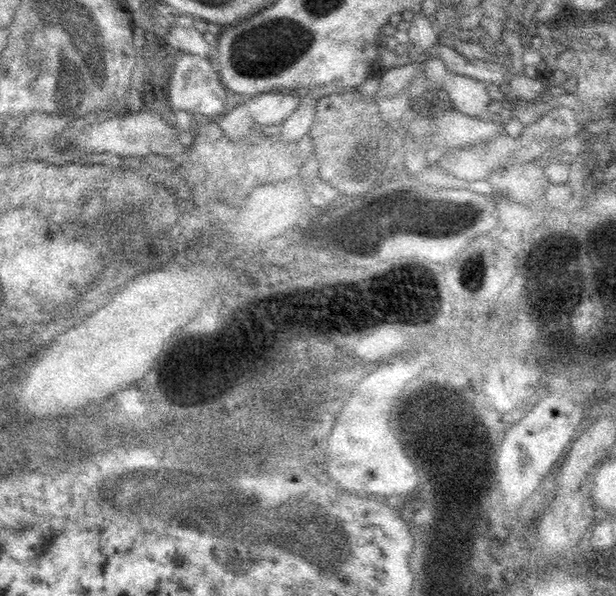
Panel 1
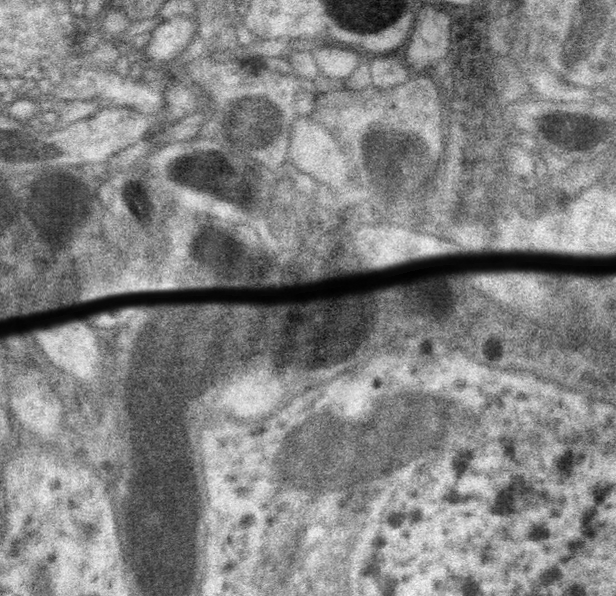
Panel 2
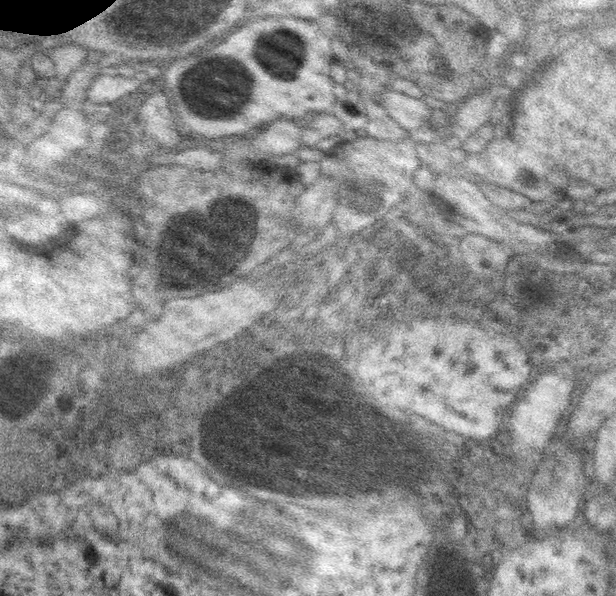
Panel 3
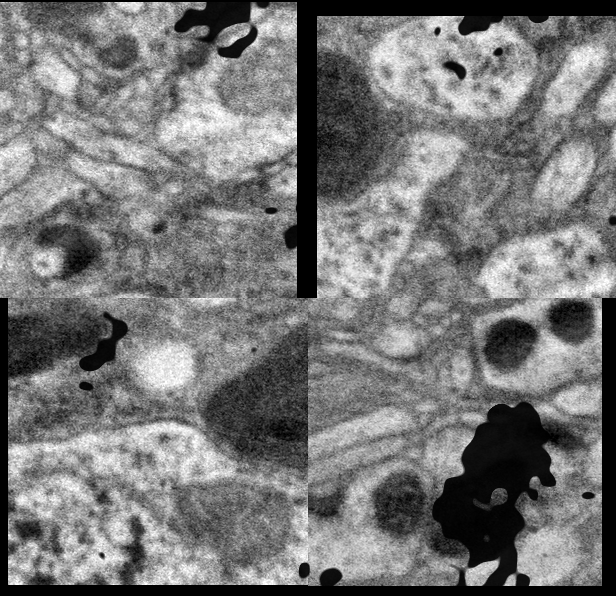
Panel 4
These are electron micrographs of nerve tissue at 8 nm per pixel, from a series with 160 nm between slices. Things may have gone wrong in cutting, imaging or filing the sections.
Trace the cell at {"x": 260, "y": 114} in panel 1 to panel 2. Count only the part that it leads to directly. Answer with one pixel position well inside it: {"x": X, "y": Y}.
{"x": 334, "y": 61}

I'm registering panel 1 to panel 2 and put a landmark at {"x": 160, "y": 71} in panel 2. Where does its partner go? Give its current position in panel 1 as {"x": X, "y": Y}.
{"x": 460, "y": 111}

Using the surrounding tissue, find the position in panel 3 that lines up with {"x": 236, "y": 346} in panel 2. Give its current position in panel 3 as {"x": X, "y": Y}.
{"x": 362, "y": 465}

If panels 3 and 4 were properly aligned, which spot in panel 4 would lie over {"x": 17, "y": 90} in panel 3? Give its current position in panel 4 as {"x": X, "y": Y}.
{"x": 329, "y": 342}

